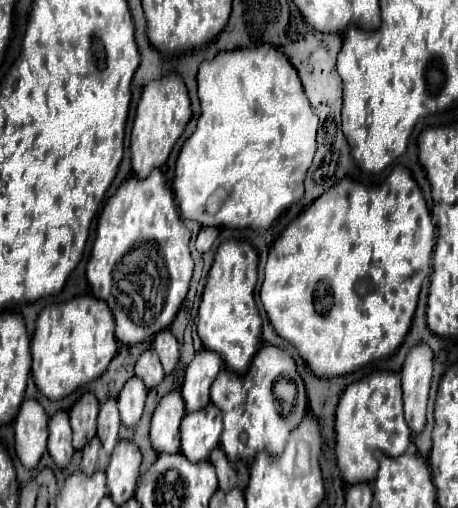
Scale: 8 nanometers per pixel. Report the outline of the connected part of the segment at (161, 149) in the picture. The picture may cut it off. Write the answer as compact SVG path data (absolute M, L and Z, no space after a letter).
M168 75L158 81L150 81L144 87L142 99L136 109L136 119L132 127L130 137L130 151L132 151L132 173L138 179L144 179L146 173L150 173L156 167L162 167L178 141L178 137L184 133L186 123L192 119L190 111L190 99L186 93L186 87L178 75Z

